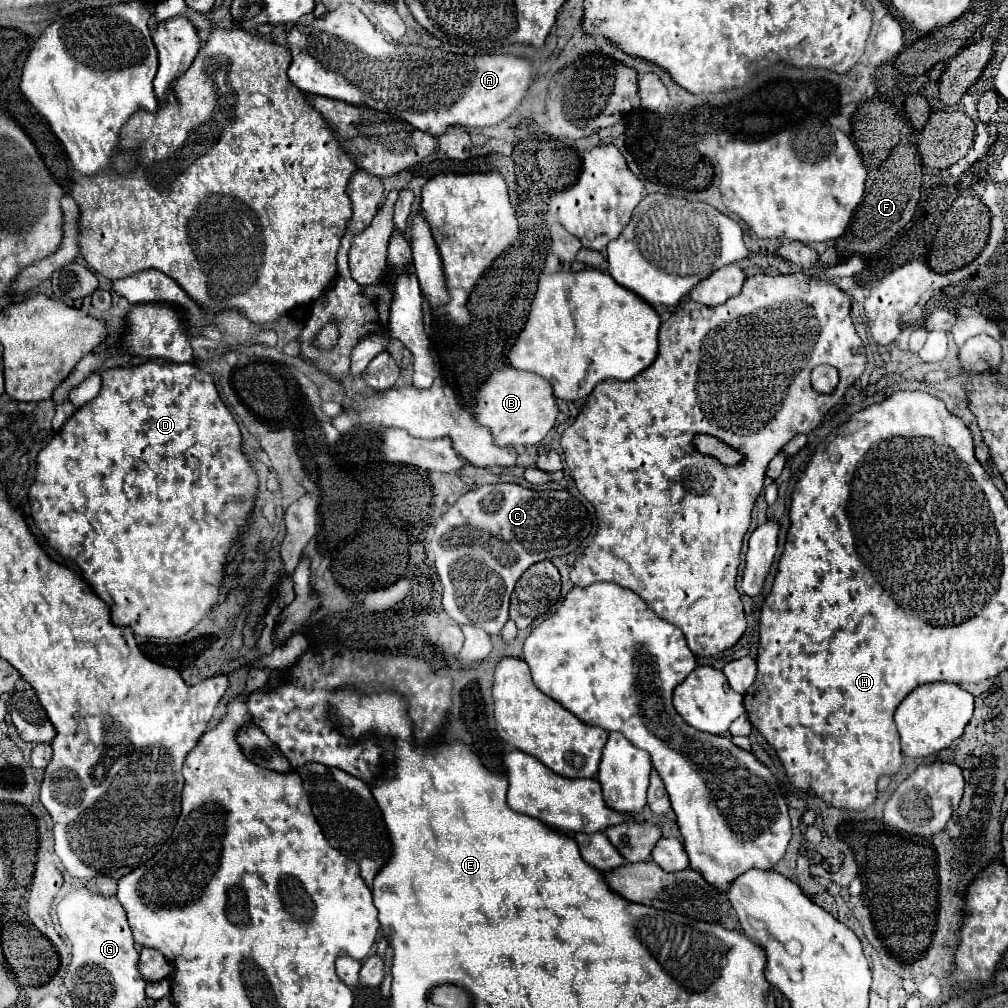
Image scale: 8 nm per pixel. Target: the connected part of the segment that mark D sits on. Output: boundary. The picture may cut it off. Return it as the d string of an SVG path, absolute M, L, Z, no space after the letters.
M151 359L135 367L115 367L101 373L101 391L87 405L79 407L71 419L49 439L49 443L37 455L35 481L29 487L31 517L43 539L53 547L59 557L77 565L83 579L93 587L93 591L111 607L113 623L131 627L137 635L145 637L179 637L185 635L195 623L213 607L219 595L219 583L223 579L225 553L235 541L239 529L245 525L253 499L257 493L257 475L251 461L241 451L239 425L233 419L227 405L221 401L213 377L193 363L173 363L165 359Z

